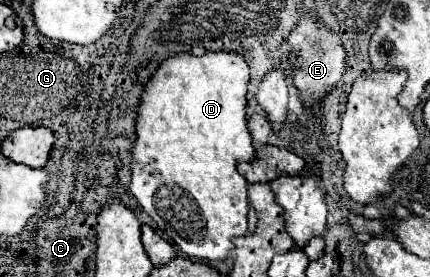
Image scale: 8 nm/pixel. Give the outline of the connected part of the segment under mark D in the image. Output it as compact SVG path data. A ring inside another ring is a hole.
M207 51L201 57L181 53L161 63L141 97L131 193L155 221L157 233L167 235L167 241L193 261L197 261L197 251L229 251L231 255L231 239L247 233L247 181L237 171L241 161L257 161L257 149L247 127L247 85L249 67L237 53Z

